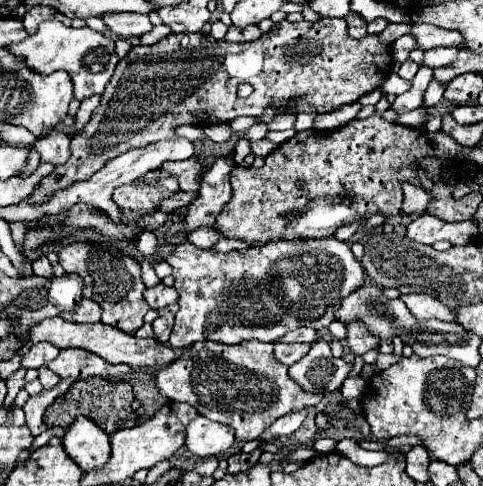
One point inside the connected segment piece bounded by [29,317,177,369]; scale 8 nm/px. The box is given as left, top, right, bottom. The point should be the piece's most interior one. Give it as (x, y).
(114, 346)

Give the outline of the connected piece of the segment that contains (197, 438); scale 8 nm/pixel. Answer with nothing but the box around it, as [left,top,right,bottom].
[187,415,233,457]

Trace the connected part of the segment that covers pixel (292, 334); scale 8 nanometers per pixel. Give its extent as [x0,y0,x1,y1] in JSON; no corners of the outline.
[279,327,315,343]

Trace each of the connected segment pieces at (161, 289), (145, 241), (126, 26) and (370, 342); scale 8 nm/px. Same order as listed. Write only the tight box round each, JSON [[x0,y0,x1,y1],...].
[[145,283,177,311],[137,231,159,259],[103,13,153,39],[347,323,379,355]]

